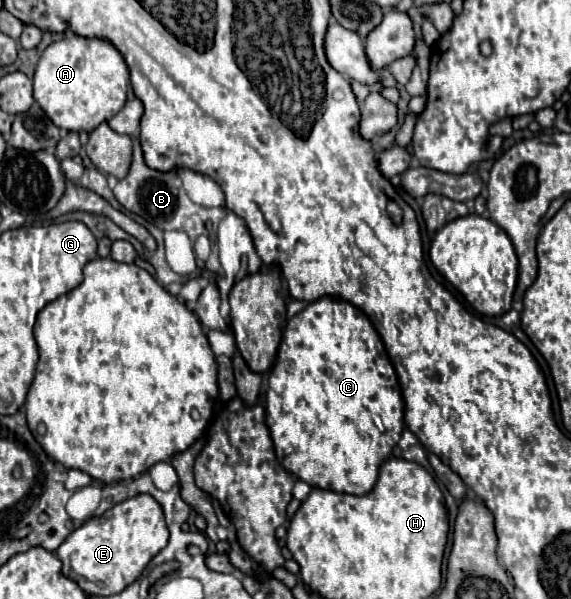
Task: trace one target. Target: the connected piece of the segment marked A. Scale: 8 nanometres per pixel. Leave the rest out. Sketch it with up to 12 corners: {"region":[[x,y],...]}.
{"region":[[107,39],[53,41],[33,97],[67,131],[91,133],[127,99]]}

